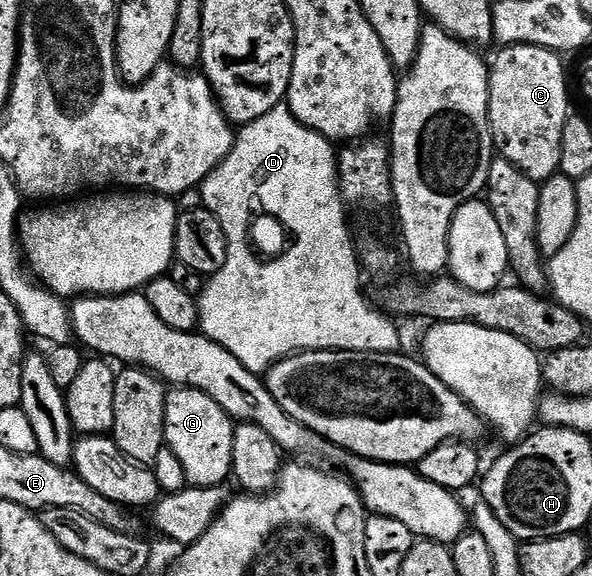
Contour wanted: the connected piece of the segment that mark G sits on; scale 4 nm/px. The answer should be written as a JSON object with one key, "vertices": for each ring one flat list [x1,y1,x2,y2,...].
{"vertices":[[175,387,168,392,165,407,165,442,166,448,181,459,181,467,185,467,188,486,204,489,214,485,222,485,232,476,233,439,235,425,231,417,209,395,196,389]]}

